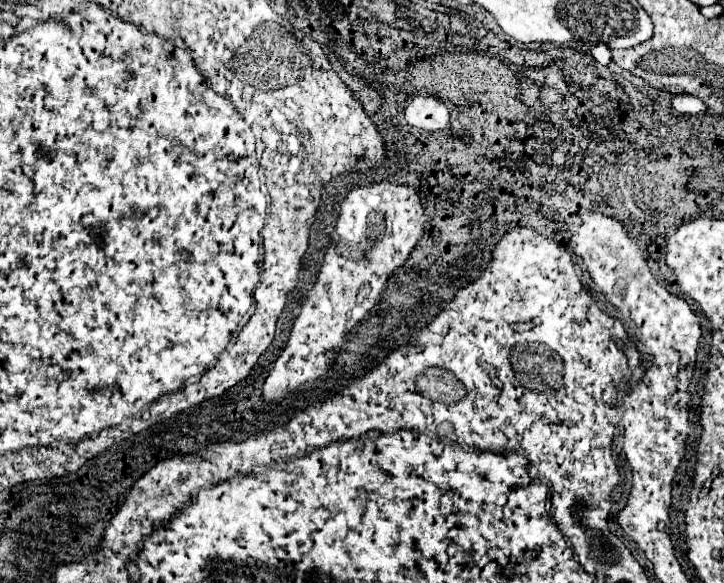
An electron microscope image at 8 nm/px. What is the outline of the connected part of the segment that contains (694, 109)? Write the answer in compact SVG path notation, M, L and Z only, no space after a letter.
M673 93L671 105L683 115L695 115L695 113L701 113L707 109L707 105L701 99L691 97L691 95L683 95L683 93Z

